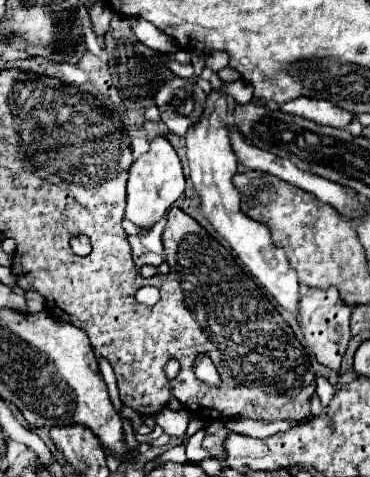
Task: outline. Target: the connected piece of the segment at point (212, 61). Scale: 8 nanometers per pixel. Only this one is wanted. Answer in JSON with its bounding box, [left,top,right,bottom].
[205,51,227,71]

